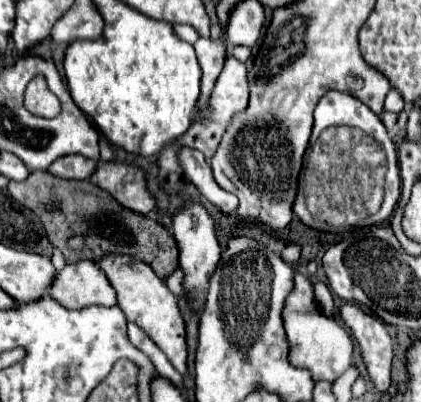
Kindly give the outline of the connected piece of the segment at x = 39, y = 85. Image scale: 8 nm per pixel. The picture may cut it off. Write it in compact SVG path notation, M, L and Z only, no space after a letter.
M39 75L33 78L24 93L24 104L27 110L41 118L55 118L61 112L59 100L47 88L45 78Z

